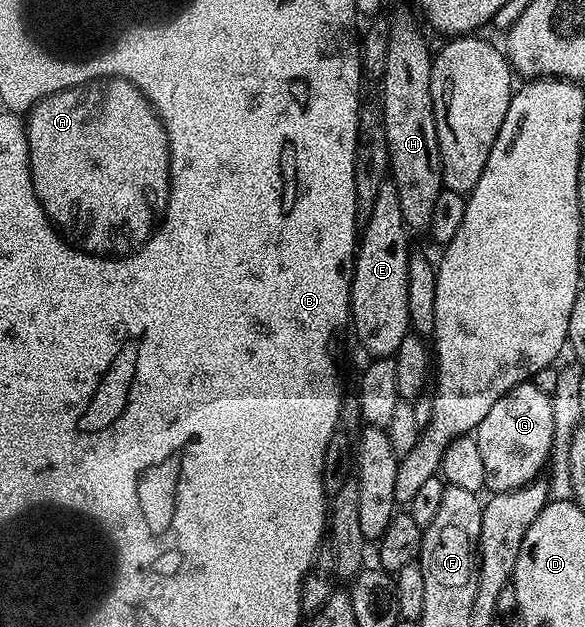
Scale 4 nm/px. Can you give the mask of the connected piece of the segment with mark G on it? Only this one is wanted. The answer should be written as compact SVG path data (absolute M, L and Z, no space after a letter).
M524 383L513 387L489 410L489 415L481 419L481 423L475 430L473 436L477 447L481 447L481 459L485 462L485 486L491 493L504 493L519 489L530 481L536 480L547 461L547 456L552 456L555 444L555 424L553 423L553 407L551 398L546 392L538 389L532 383Z

